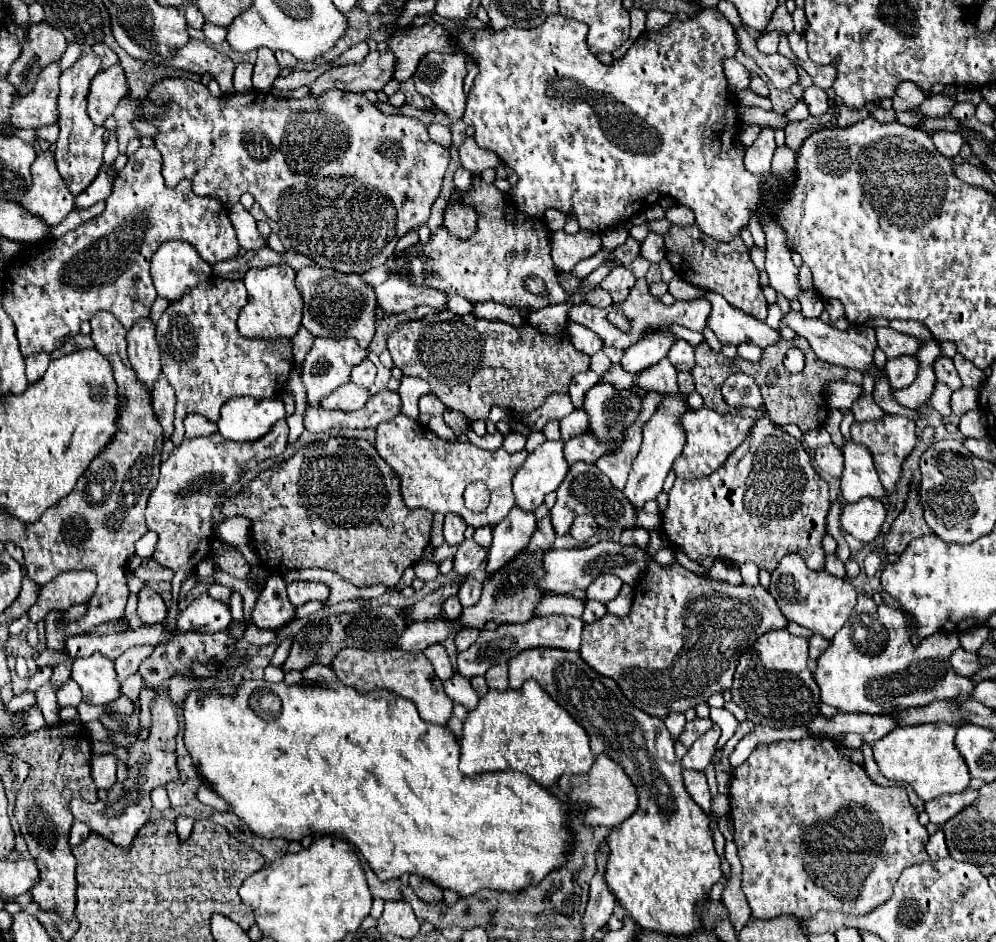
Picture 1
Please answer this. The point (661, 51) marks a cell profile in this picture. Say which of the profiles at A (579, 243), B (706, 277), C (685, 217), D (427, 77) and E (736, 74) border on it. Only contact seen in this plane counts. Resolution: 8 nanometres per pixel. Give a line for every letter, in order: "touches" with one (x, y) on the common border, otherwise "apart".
A: touches (590, 231)
B: touches (713, 238)
C: touches (689, 209)
D: touches (464, 107)
E: touches (726, 75)

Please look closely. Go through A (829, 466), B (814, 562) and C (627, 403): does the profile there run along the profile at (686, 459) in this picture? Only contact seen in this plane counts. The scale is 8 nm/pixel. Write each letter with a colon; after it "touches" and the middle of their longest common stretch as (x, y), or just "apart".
A: apart
B: touches (725, 460)
C: apart

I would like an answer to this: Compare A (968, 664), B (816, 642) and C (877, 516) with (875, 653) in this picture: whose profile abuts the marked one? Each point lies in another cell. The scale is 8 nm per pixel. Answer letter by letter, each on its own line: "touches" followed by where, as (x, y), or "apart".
A: touches (951, 666)
B: touches (821, 654)
C: apart

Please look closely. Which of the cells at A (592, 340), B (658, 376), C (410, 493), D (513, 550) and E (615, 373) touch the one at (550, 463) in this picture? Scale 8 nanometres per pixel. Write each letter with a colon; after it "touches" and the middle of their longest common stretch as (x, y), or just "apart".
A: apart
B: apart
C: touches (513, 478)
D: touches (523, 510)
E: apart

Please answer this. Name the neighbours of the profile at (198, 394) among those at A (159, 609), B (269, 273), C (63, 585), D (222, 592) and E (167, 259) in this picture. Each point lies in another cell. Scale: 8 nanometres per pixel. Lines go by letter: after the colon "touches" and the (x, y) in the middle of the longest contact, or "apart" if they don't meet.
A: apart
B: touches (237, 318)
C: apart
D: apart
E: touches (190, 289)

